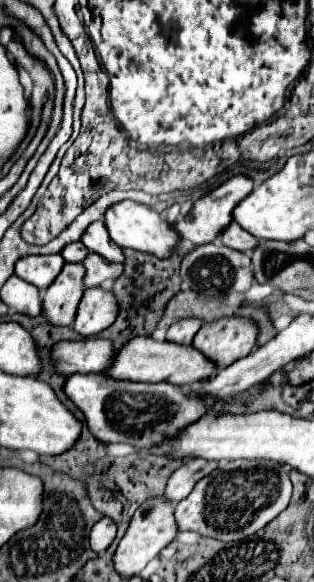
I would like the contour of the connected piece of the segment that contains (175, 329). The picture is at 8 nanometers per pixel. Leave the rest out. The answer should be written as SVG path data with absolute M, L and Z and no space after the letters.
M189 317L189 319L181 319L177 323L173 323L167 331L167 341L175 341L175 343L183 343L183 345L191 345L195 333L201 329L203 321L197 317Z

